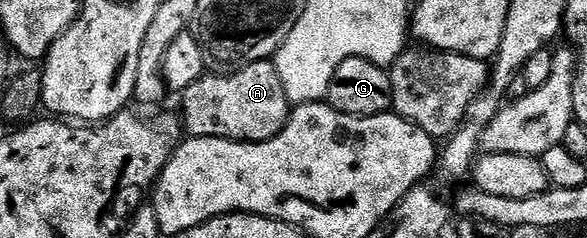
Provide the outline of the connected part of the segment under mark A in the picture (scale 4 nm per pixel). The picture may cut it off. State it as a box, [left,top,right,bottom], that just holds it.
[180,61,291,143]

